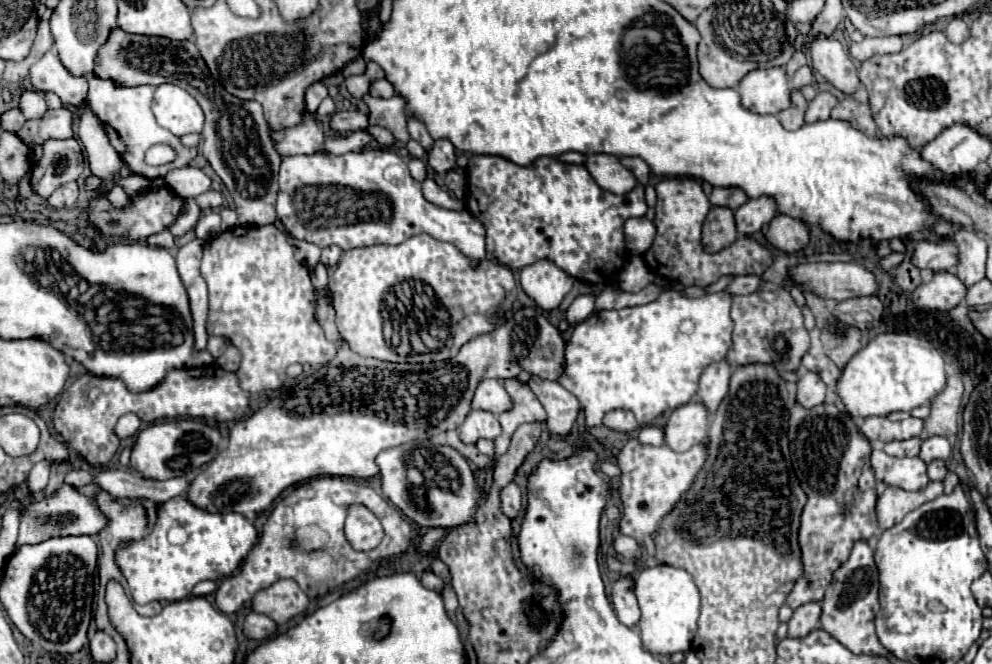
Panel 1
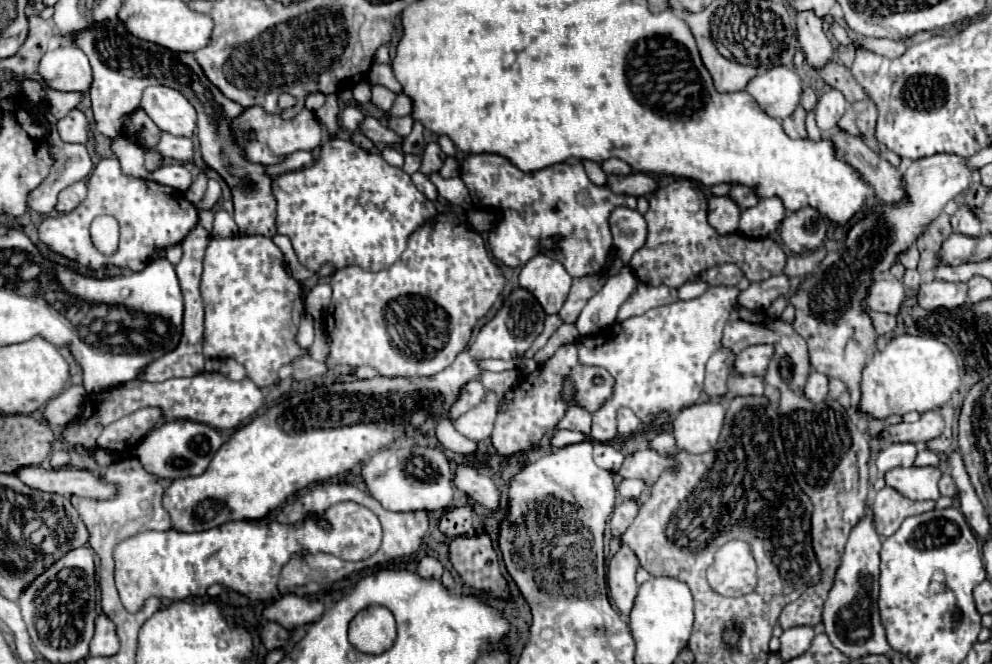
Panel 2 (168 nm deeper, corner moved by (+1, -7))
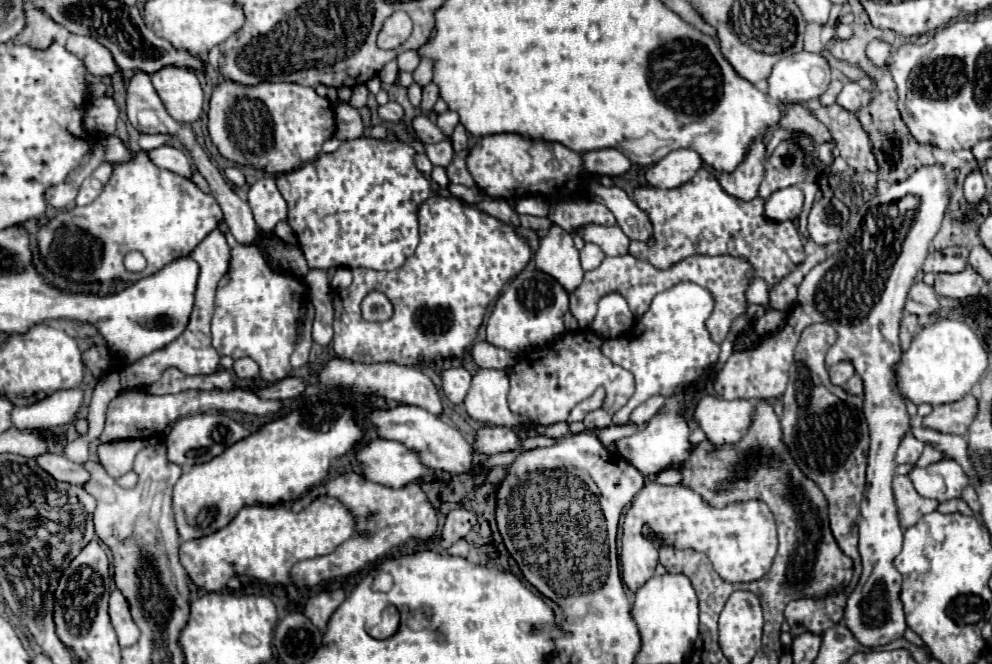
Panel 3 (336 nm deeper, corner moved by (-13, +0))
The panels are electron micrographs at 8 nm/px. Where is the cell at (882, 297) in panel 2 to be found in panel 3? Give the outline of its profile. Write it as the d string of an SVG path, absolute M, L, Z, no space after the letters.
M924 282L912 284L908 298L906 298L906 312L916 314L916 316L926 316L938 310L938 296L932 286L926 286Z

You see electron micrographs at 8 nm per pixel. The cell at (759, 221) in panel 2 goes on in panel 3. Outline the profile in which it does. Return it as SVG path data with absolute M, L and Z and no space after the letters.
M788 186L782 190L776 190L764 206L764 214L766 218L774 220L774 222L784 222L784 220L794 220L800 216L802 212L802 202L804 202L804 194L798 186Z

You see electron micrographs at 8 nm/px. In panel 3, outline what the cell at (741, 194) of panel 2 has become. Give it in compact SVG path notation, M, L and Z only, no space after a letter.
M784 140L778 144L778 148L772 152L766 164L766 172L764 172L764 180L760 184L758 196L766 200L772 192L802 182L806 174L808 174L806 154L796 142Z

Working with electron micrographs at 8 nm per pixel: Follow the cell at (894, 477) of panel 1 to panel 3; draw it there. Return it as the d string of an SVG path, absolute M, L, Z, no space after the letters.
M942 458L936 464L930 464L926 468L914 466L912 472L908 474L912 480L916 492L926 498L936 498L938 502L958 498L960 490L970 484L966 478L964 470L960 468L958 462L952 458Z

